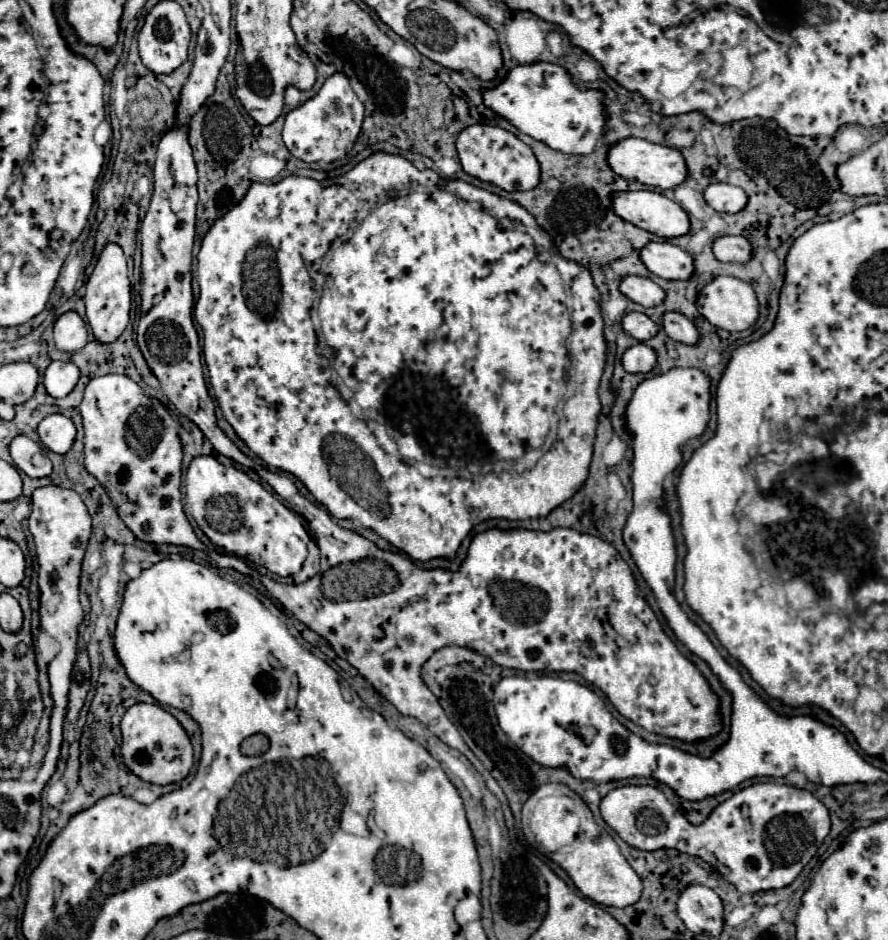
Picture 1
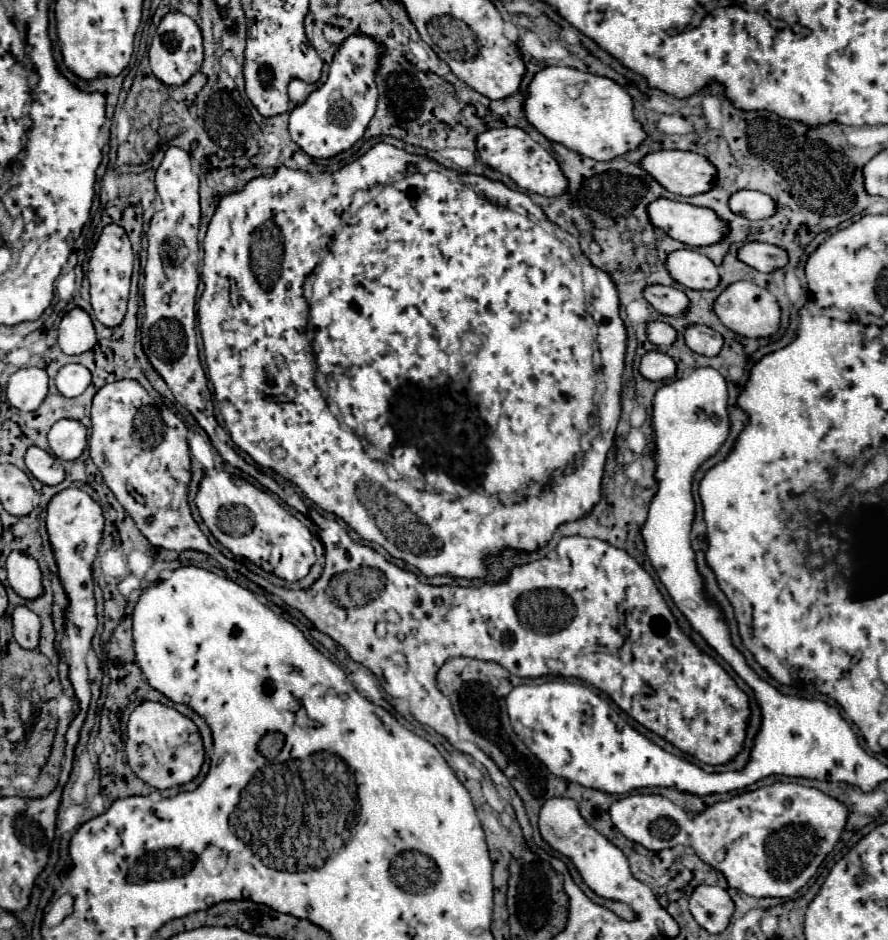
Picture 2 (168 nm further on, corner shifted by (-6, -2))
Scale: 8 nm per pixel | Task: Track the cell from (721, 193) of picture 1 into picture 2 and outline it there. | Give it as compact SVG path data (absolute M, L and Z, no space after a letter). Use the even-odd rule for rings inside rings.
M737 191L729 197L729 209L737 215L743 215L747 219L765 219L773 215L775 203L769 195L763 195L759 191Z

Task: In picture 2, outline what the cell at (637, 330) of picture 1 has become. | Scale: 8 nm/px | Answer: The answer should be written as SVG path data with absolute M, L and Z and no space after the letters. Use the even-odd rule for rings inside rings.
M651 321L647 323L647 337L657 347L669 347L675 341L677 331L663 321Z

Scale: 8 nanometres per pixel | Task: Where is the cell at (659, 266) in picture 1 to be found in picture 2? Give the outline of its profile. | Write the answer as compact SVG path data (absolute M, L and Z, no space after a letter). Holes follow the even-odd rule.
M693 249L669 253L665 267L677 283L689 289L713 289L719 283L717 267L705 255Z

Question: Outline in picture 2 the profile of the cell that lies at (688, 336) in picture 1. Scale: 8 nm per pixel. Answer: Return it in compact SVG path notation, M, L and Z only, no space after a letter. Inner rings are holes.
M687 325L683 339L691 351L707 357L717 355L723 347L723 337L707 325Z

